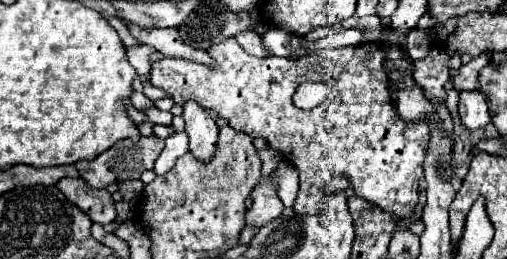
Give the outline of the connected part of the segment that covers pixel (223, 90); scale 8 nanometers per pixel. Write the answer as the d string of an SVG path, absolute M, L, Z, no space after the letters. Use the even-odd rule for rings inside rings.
M228 38L224 42L220 42L218 46L212 46L208 50L208 54L216 60L216 66L214 68L206 68L204 64L194 64L194 62L186 62L186 60L174 60L174 58L162 58L158 62L152 64L152 72L150 72L150 82L152 86L156 88L162 88L172 100L174 104L184 104L188 100L194 100L196 104L200 104L202 108L206 110L212 110L216 112L220 118L228 120L228 124L234 128L234 130L242 130L246 132L248 136L254 136L254 138L264 138L268 142L270 148L278 150L290 164L294 164L300 172L300 190L298 190L298 198L294 202L294 212L296 214L322 214L322 210L326 206L322 206L320 202L324 202L324 186L330 184L332 178L336 176L346 176L350 180L350 186L354 190L356 196L376 204L378 208L386 210L388 214L392 214L396 220L406 220L406 218L412 218L412 212L418 204L418 182L422 178L422 162L424 162L424 156L426 156L426 148L428 148L428 140L430 140L430 132L428 132L428 126L424 122L412 122L412 124L406 124L400 120L400 116L396 114L396 108L390 100L390 94L388 94L388 78L386 78L386 68L384 68L384 48L380 48L378 44L364 44L364 46L350 46L350 48L336 48L336 50L322 50L322 52L312 52L308 56L302 56L302 58L278 58L278 56L270 56L270 58L256 58L256 56L250 56L242 50L242 46L236 42L236 38ZM302 82L326 82L330 84L330 92L326 96L326 100L312 108L312 110L300 110L292 104L292 96L296 92L296 88L302 84Z

